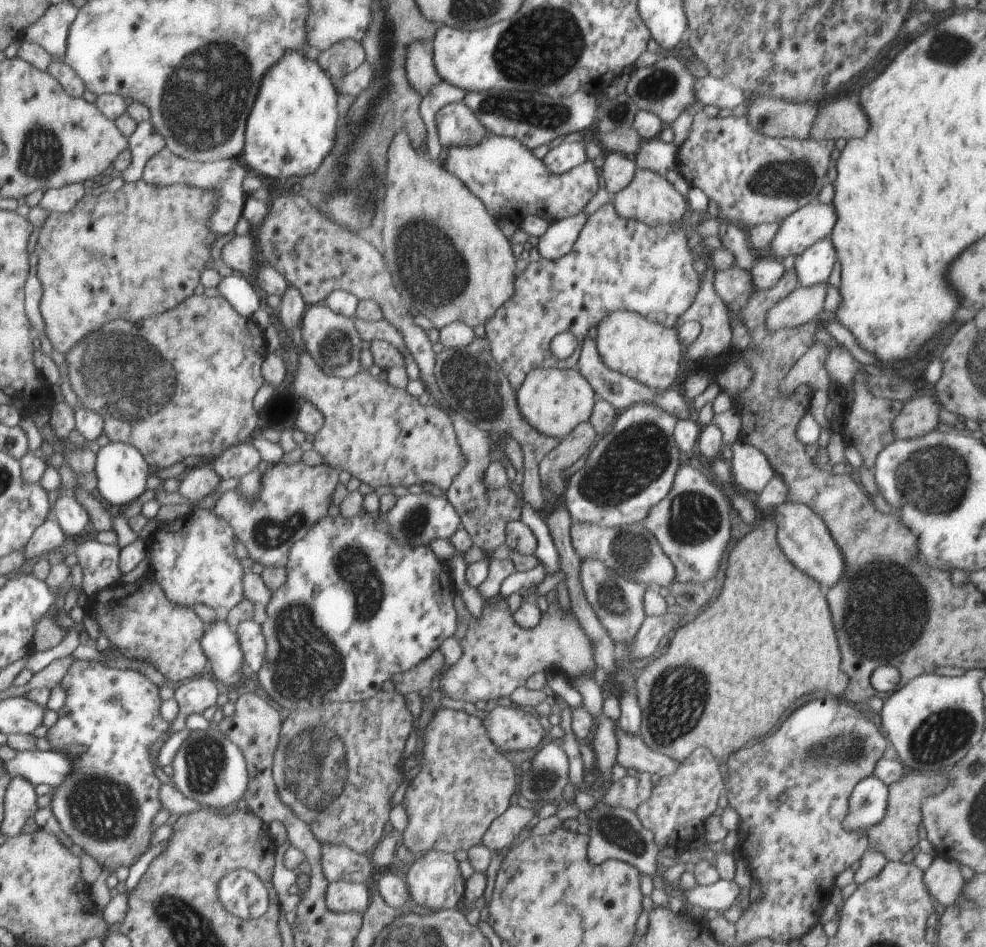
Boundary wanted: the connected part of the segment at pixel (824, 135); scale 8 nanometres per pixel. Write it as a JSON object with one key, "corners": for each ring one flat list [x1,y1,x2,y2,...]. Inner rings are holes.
{"corners":[[844,96,822,108,817,115,811,131,811,139,863,138,868,133,870,122,862,109,858,96]]}

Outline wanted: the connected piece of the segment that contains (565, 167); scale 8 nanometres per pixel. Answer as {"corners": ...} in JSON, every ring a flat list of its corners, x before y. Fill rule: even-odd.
{"corners":[[583,140,581,142,561,143,558,147,548,152,543,159,544,163,552,173,568,173,572,168,588,161,586,145]]}

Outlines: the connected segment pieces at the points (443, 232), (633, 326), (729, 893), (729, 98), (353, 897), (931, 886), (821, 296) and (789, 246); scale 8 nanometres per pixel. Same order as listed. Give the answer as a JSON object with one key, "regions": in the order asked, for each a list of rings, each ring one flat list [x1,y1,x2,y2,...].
{"regions":[[[405,133,396,134,393,137,392,143,389,145,386,164,382,169,383,184,382,184,382,200,380,205,382,207,382,245,384,247,384,259,386,267,389,268,390,275,393,276,394,287,401,292,402,300,414,310,418,311,418,315,425,315,430,322,437,326,437,332,442,327,446,327,456,319,463,321,467,326,474,328,478,324,484,324,504,305,511,295,514,295,514,282,516,272,516,259,512,252,511,242,506,239,502,230,497,226,496,218,489,214,485,205,477,198,460,178,457,178,450,171,446,170,443,162,439,159,431,159,429,154,417,149,409,140,409,136]],[[617,311,611,313,597,329,595,344,599,356,609,369,627,375,657,392,664,393,673,387,685,354,675,328,651,322,637,313]],[[719,879,712,885,700,885,692,890,681,890,685,895,683,903,692,905,692,908,702,908,704,910,728,910,740,893,740,887,736,882]],[[707,75,696,80,694,86,695,96,704,106,711,105,719,109,733,111,745,102,744,92,741,88,733,86,732,83,726,82,724,79]],[[366,881,330,883,325,893,325,902,334,913,362,913,371,902,369,887]],[[936,856,930,868,923,872,929,894,945,907,957,904,956,898,966,884,960,867,954,860]],[[827,283,808,287,798,285,767,313,767,328,771,331,793,328,818,318,824,310]],[[815,199,814,202,790,214,782,224,780,224,778,233,770,244,773,256,769,258,774,258,782,263,783,258,786,258,786,256,790,254,800,255,816,242,830,237,836,222,837,208,833,206,832,202,830,204,822,204,822,202]]]}

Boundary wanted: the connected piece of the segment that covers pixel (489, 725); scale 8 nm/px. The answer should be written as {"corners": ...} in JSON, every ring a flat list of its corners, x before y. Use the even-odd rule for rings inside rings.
{"corners":[[509,701,496,706,482,722,490,741,501,750,528,750,546,735,534,714,518,710]]}

